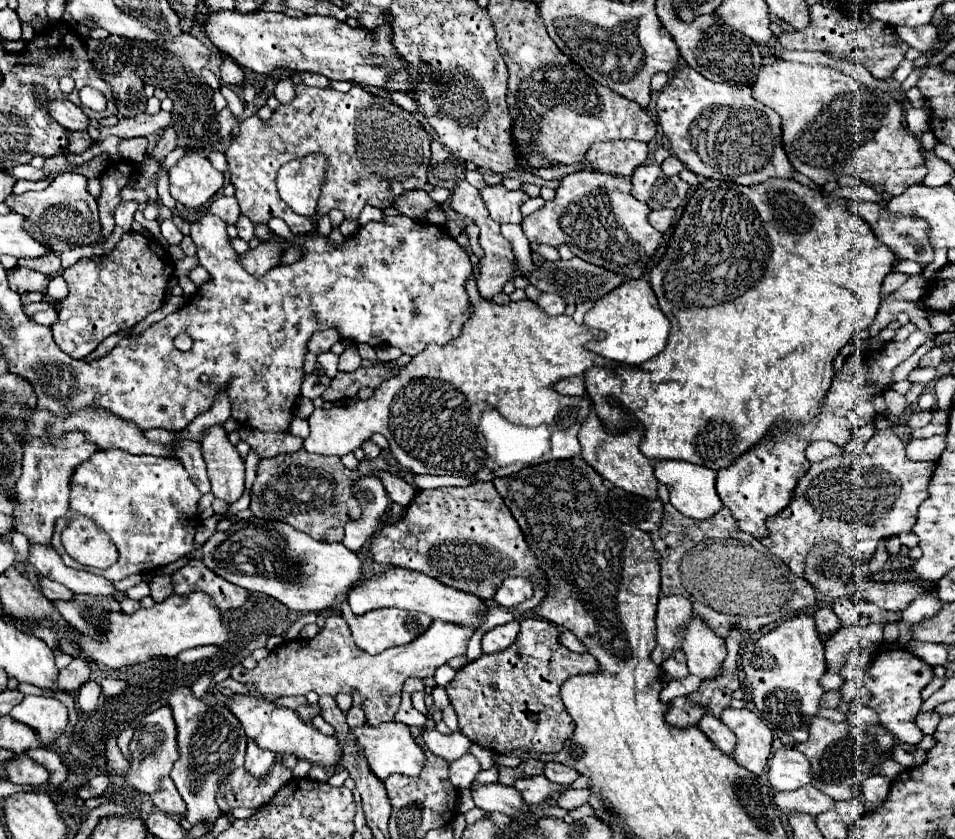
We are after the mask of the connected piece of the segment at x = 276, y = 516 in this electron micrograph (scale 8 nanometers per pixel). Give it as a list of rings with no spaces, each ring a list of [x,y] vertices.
[[[306,450],[266,458],[258,464],[258,474],[250,494],[250,510],[256,518],[286,522],[314,540],[342,542],[344,524],[350,518],[360,516],[360,506],[352,496],[350,486],[358,476],[372,474],[376,468],[386,470],[386,460],[382,456],[374,460],[362,460],[356,470],[348,470],[336,456],[320,456]]]

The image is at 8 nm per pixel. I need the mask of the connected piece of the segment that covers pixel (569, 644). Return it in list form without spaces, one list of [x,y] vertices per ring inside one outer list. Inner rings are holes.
[[[568,630],[560,634],[560,642],[562,642],[568,650],[572,650],[572,652],[578,652],[578,654],[584,654],[584,652],[586,652],[584,644],[580,644],[580,642],[576,640],[576,636],[574,636],[572,632],[568,632]]]

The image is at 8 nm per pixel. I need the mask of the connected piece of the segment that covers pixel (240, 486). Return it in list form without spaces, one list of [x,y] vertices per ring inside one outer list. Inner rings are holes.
[[[214,426],[204,434],[202,454],[208,466],[212,494],[228,504],[236,502],[244,492],[244,462],[228,442],[222,426]]]

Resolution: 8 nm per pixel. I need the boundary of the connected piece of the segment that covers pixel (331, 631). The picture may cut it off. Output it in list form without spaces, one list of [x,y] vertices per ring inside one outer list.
[[[336,614],[328,616],[326,626],[316,638],[290,640],[282,644],[264,660],[260,660],[254,670],[236,666],[236,680],[242,684],[254,684],[256,692],[262,696],[304,696],[308,692],[316,692],[318,696],[336,698],[340,692],[352,694],[354,690],[358,690],[366,720],[370,726],[374,726],[390,722],[394,718],[400,706],[404,680],[424,680],[426,676],[434,676],[438,666],[446,664],[456,656],[464,656],[472,634],[472,628],[434,620],[432,626],[418,640],[412,640],[412,644],[394,646],[378,656],[370,656],[354,644],[346,620],[340,614]]]

